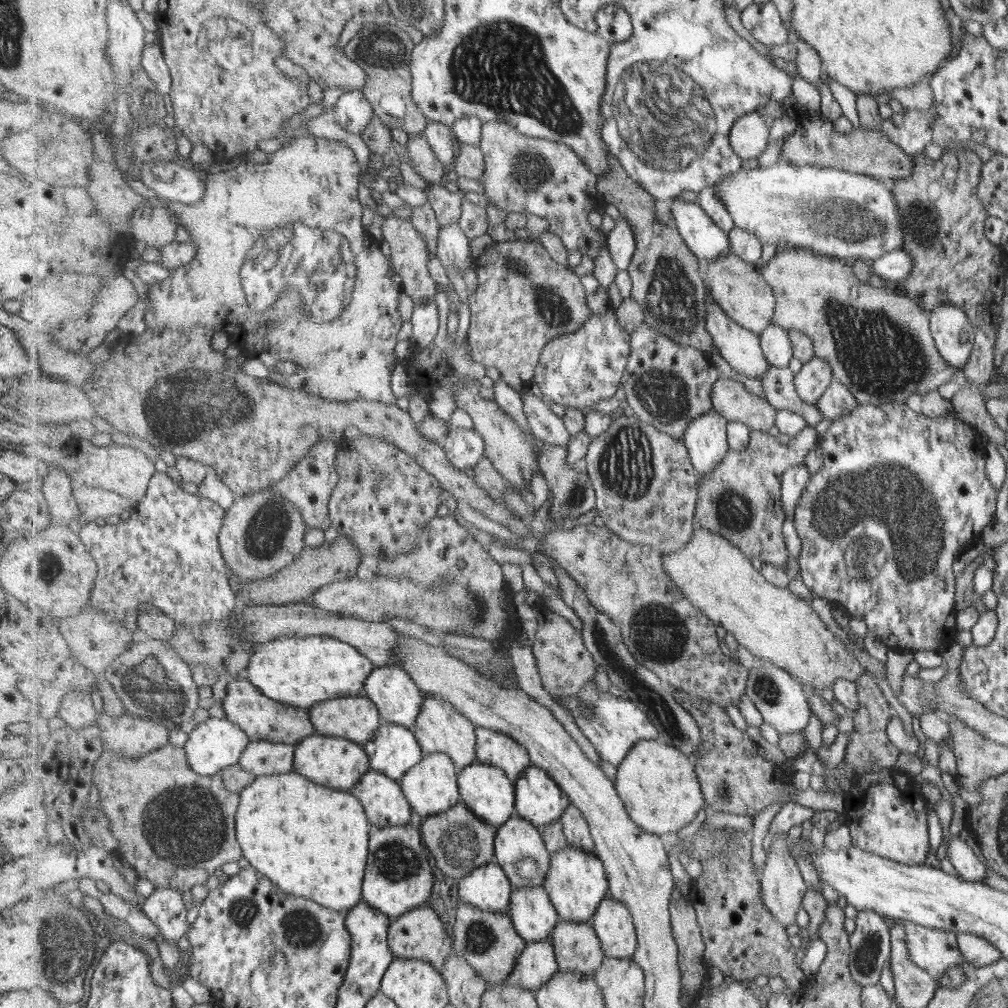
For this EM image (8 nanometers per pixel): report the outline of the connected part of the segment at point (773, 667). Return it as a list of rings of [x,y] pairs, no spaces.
[[[764,660],[761,667],[753,667],[750,670],[746,694],[755,702],[766,722],[772,724],[780,734],[803,731],[807,728],[812,710],[807,703],[805,684],[772,661]]]

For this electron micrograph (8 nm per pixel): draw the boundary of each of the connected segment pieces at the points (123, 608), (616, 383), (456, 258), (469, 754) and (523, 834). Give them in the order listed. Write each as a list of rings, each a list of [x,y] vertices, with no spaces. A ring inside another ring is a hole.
[[[155,472],[149,490],[134,512],[116,525],[99,521],[83,526],[81,538],[95,557],[97,584],[91,604],[113,616],[137,636],[139,604],[150,604],[178,625],[193,627],[209,620],[231,617],[240,600],[231,588],[229,568],[221,551],[220,530],[225,508],[198,492],[187,493],[164,472]]]
[[[593,313],[580,326],[579,330],[573,332],[571,335],[559,336],[545,346],[533,381],[542,390],[544,398],[549,402],[558,403],[565,410],[568,408],[577,408],[587,414],[591,412],[588,407],[599,402],[599,400],[621,396],[622,380],[628,368],[628,361],[631,355],[632,334],[625,328],[622,328],[616,313]]]
[[[458,223],[440,227],[436,252],[441,264],[445,268],[457,268],[461,275],[472,268],[469,241],[467,234]]]
[[[425,692],[424,698],[424,706],[421,707],[421,712],[413,729],[425,754],[448,754],[453,759],[458,770],[478,762],[476,724],[473,724],[473,721],[469,720],[468,716],[463,715],[449,701],[439,697],[431,697]]]
[[[514,815],[497,830],[495,862],[509,876],[513,891],[527,885],[543,886],[550,870],[551,854],[539,828],[529,820]],[[525,858],[535,858],[539,864],[533,880],[524,880],[517,874],[517,862]]]

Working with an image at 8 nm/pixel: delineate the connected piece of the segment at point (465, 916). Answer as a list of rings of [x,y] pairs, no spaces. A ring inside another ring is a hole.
[[[459,900],[454,922],[454,953],[465,957],[490,985],[502,984],[512,974],[528,942],[517,932],[509,910],[486,911]]]

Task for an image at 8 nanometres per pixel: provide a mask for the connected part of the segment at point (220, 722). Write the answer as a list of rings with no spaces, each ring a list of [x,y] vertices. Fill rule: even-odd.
[[[209,717],[206,721],[200,722],[190,732],[188,741],[184,748],[189,758],[189,764],[193,770],[201,775],[213,776],[221,772],[223,768],[237,764],[241,760],[241,755],[251,742],[248,733],[237,726],[232,720],[224,717],[223,719]]]

